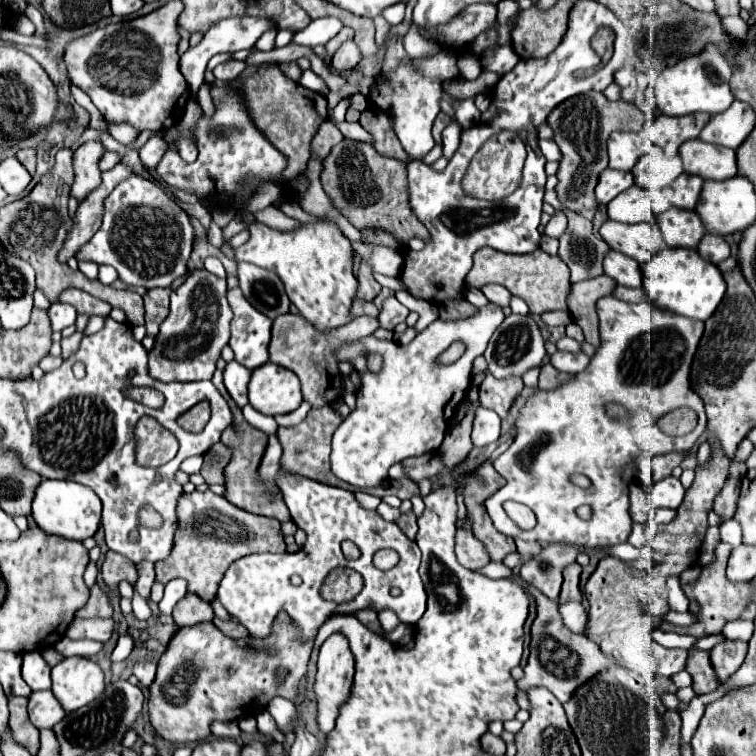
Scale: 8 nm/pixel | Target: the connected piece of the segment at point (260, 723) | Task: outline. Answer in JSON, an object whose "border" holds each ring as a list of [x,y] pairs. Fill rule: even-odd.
{"border":[[[263,711],[261,715],[257,715],[257,729],[259,729],[259,733],[271,737],[273,741],[282,743],[285,739],[284,733],[278,730],[273,717],[269,715],[269,711]]]}

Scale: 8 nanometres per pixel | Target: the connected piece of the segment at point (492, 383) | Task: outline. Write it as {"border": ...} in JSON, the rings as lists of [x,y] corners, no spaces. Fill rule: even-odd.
{"border":[[[485,375],[485,381],[479,387],[479,403],[485,409],[495,411],[501,419],[507,417],[511,405],[519,397],[523,389],[521,379],[495,379],[493,375]]]}

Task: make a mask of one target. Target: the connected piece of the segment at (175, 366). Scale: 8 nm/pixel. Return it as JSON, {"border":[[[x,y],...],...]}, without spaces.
{"border":[[[185,279],[185,283],[171,293],[171,313],[161,323],[155,347],[149,351],[149,375],[163,383],[213,377],[221,349],[229,343],[229,323],[233,317],[225,291],[225,279]]]}

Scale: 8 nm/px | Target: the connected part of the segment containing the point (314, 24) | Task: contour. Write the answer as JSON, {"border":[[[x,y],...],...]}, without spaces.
{"border":[[[321,17],[311,21],[303,31],[295,33],[293,43],[297,45],[307,45],[307,47],[315,47],[315,45],[325,45],[329,39],[333,39],[339,31],[343,29],[343,23],[337,17]]]}

